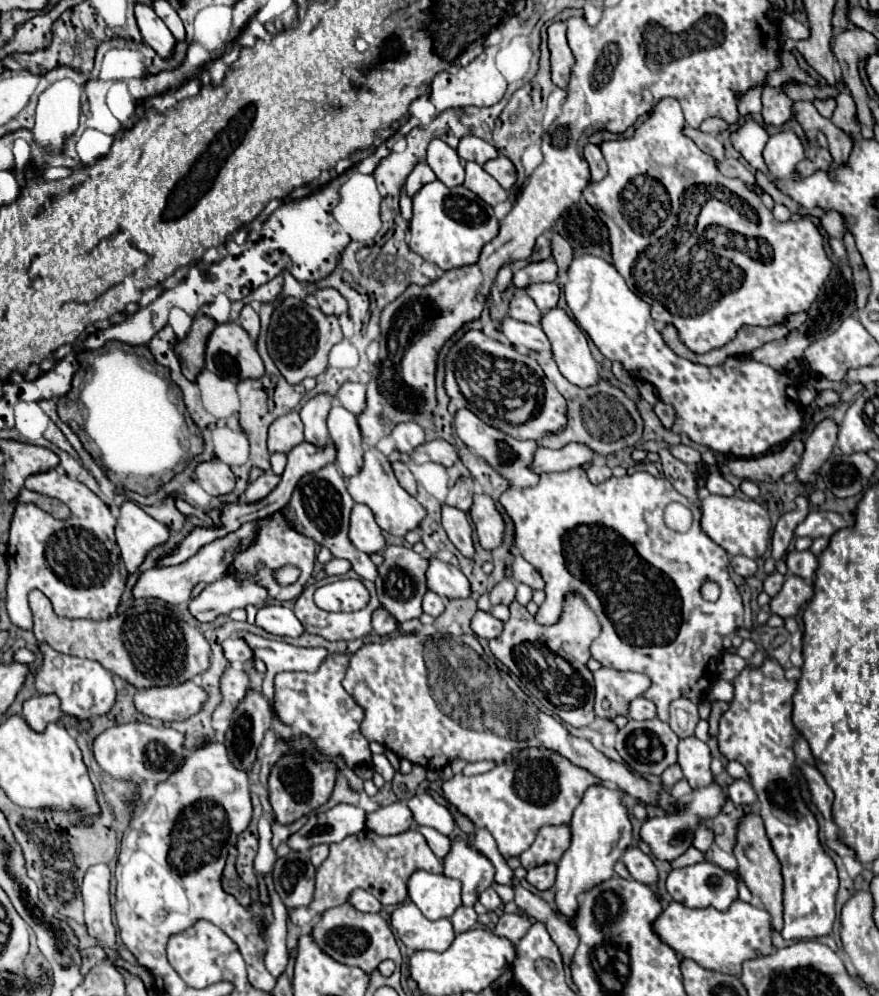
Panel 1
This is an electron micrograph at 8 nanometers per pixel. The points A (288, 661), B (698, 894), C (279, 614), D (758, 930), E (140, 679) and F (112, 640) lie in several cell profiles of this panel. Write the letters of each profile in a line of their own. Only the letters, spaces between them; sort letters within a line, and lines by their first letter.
A
B
C
D
E F

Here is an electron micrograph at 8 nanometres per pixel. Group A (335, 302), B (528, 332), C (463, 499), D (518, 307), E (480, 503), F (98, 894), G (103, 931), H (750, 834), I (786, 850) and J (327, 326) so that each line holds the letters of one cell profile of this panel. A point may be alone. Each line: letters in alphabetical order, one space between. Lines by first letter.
A
B
C
D
E
F G
H
I
J

